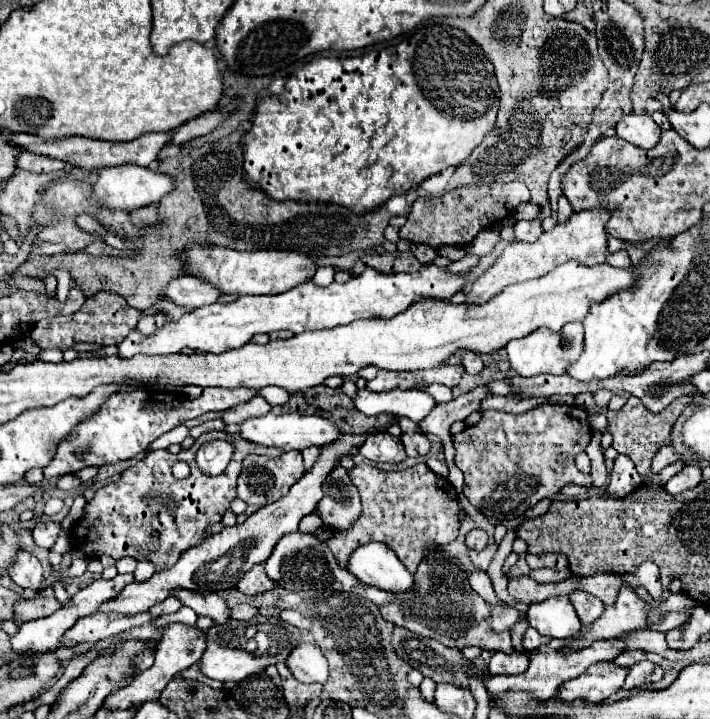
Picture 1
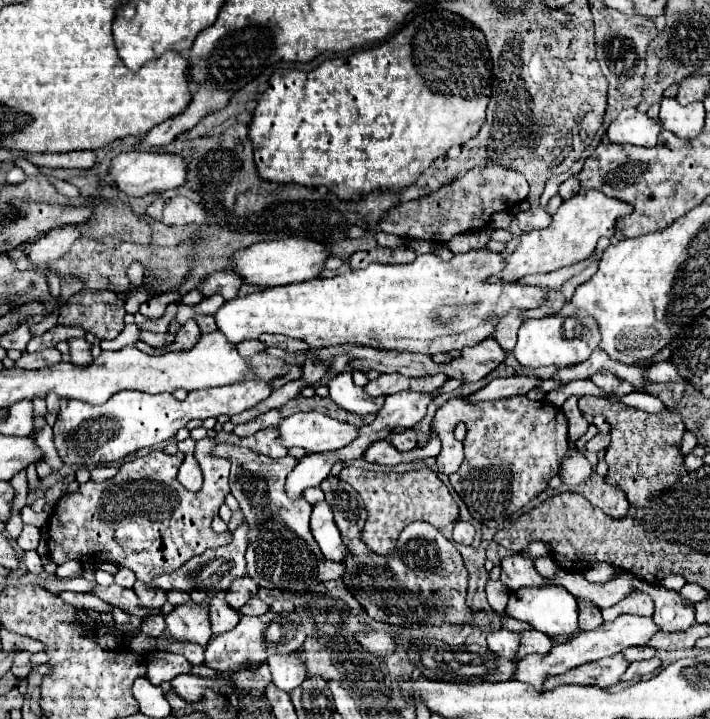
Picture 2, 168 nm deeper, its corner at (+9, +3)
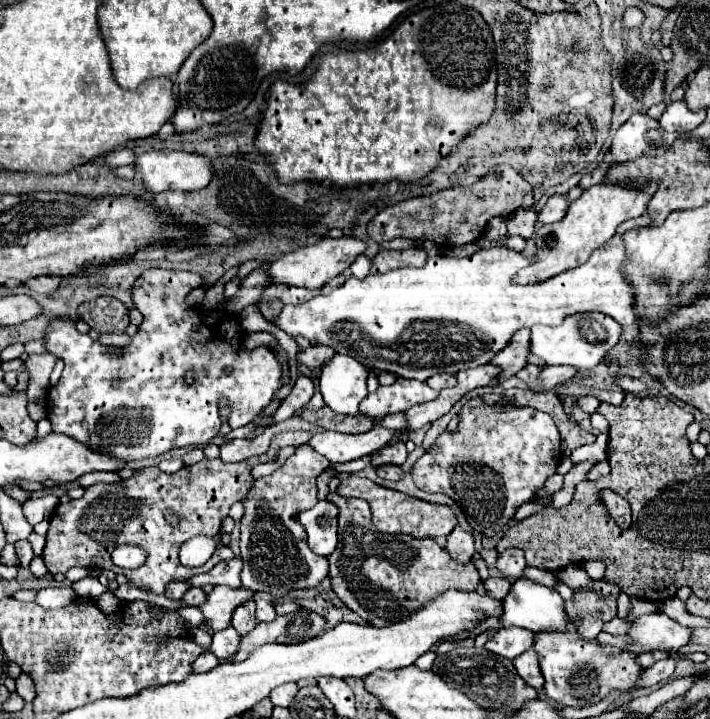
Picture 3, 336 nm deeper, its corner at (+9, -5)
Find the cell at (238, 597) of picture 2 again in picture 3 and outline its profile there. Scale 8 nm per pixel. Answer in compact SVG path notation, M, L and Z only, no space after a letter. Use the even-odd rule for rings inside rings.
M252 600L252 602L238 606L238 610L232 616L232 628L240 636L246 636L248 632L254 630L254 626L256 626L256 616L254 616L254 600Z

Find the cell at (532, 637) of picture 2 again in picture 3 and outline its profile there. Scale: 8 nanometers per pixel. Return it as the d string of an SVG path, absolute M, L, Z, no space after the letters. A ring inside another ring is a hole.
M526 650L522 656L518 656L514 660L514 666L518 670L518 674L522 676L522 680L532 686L534 690L542 690L544 688L544 678L542 678L542 672L538 670L538 658L534 654L534 650Z

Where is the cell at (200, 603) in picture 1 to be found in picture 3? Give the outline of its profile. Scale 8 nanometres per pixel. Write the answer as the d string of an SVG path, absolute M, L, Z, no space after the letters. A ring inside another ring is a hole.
M228 626L226 630L214 632L210 652L212 652L218 660L230 660L230 658L238 652L238 644L240 644L238 632L236 632L232 626Z

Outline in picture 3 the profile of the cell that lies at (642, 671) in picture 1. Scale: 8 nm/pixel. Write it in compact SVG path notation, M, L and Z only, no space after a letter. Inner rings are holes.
M672 658L658 660L654 666L644 670L636 688L648 688L648 686L654 686L654 684L666 682L674 674L674 668L676 668L676 660L672 660Z

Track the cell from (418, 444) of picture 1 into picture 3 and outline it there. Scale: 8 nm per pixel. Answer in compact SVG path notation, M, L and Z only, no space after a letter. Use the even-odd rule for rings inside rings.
M396 442L394 446L388 446L388 448L380 450L378 454L374 454L372 460L370 460L370 464L372 464L372 468L384 466L384 464L396 464L396 466L400 466L400 464L404 464L406 456L408 456L406 444L404 442Z

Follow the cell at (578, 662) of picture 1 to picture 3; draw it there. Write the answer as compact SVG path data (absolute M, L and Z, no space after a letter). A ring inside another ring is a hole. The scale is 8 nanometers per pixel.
M652 612L634 620L628 636L634 640L632 652L642 654L648 650L680 650L692 638L692 628L680 626L676 620L662 612Z

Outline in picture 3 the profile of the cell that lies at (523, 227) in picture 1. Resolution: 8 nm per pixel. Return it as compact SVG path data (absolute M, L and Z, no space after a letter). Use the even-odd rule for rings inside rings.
M556 194L556 196L550 196L546 206L542 208L542 212L538 214L538 222L540 224L554 224L554 222L560 222L564 218L568 210L568 198L566 194Z

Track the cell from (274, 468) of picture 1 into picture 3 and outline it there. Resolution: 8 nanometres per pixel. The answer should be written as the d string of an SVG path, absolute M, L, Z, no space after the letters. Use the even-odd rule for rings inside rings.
M304 444L274 474L254 480L244 500L246 514L240 522L240 558L244 560L242 586L270 596L286 596L290 590L312 588L328 576L328 560L310 550L306 532L298 522L298 514L318 502L316 478L328 464L322 454Z

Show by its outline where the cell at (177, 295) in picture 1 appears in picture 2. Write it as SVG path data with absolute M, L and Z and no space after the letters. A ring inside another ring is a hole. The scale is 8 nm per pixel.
M224 270L224 272L216 272L216 274L210 274L204 280L200 280L196 290L200 290L204 294L204 298L222 294L224 300L230 300L230 298L236 298L240 284L242 284L242 280L238 278L238 274L230 274L230 270Z

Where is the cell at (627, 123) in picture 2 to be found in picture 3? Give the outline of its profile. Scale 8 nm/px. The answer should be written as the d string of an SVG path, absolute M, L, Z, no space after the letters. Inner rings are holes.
M634 114L618 128L612 140L612 162L622 164L640 156L662 156L676 138L676 134L662 130L658 120L646 114Z

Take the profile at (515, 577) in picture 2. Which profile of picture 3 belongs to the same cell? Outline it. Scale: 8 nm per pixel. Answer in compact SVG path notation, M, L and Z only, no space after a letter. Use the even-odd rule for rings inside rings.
M508 548L508 550L504 550L504 552L498 556L496 568L498 568L506 578L510 578L510 576L522 578L522 576L524 576L524 568L526 568L526 560L524 560L522 550L518 550L518 548Z

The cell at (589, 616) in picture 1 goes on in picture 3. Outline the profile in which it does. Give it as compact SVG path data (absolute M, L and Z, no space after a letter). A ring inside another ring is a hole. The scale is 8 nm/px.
M614 618L612 622L608 622L608 624L604 624L604 632L608 632L608 634L614 634L614 636L622 636L622 634L626 634L628 630L630 630L630 620L620 620L620 618Z

